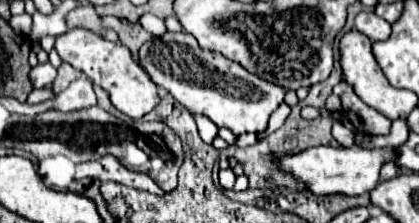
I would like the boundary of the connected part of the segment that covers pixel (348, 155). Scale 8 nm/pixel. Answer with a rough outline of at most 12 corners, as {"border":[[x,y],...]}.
{"border":[[311,147],[281,157],[315,195],[367,195],[393,149]]}

